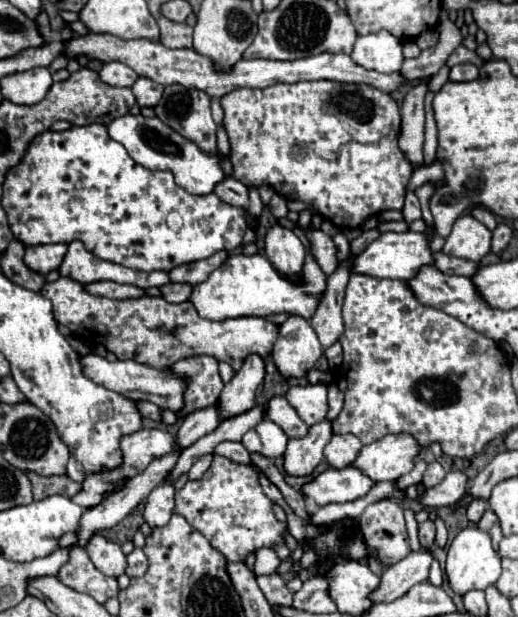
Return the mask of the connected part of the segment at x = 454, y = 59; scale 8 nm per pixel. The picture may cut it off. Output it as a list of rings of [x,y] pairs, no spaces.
[[[461,45],[461,47],[455,49],[455,53],[449,57],[447,65],[449,65],[449,67],[455,67],[455,65],[459,65],[459,63],[475,63],[477,67],[481,67],[485,61],[483,61],[475,51],[471,51],[471,49],[467,49],[465,45]]]

